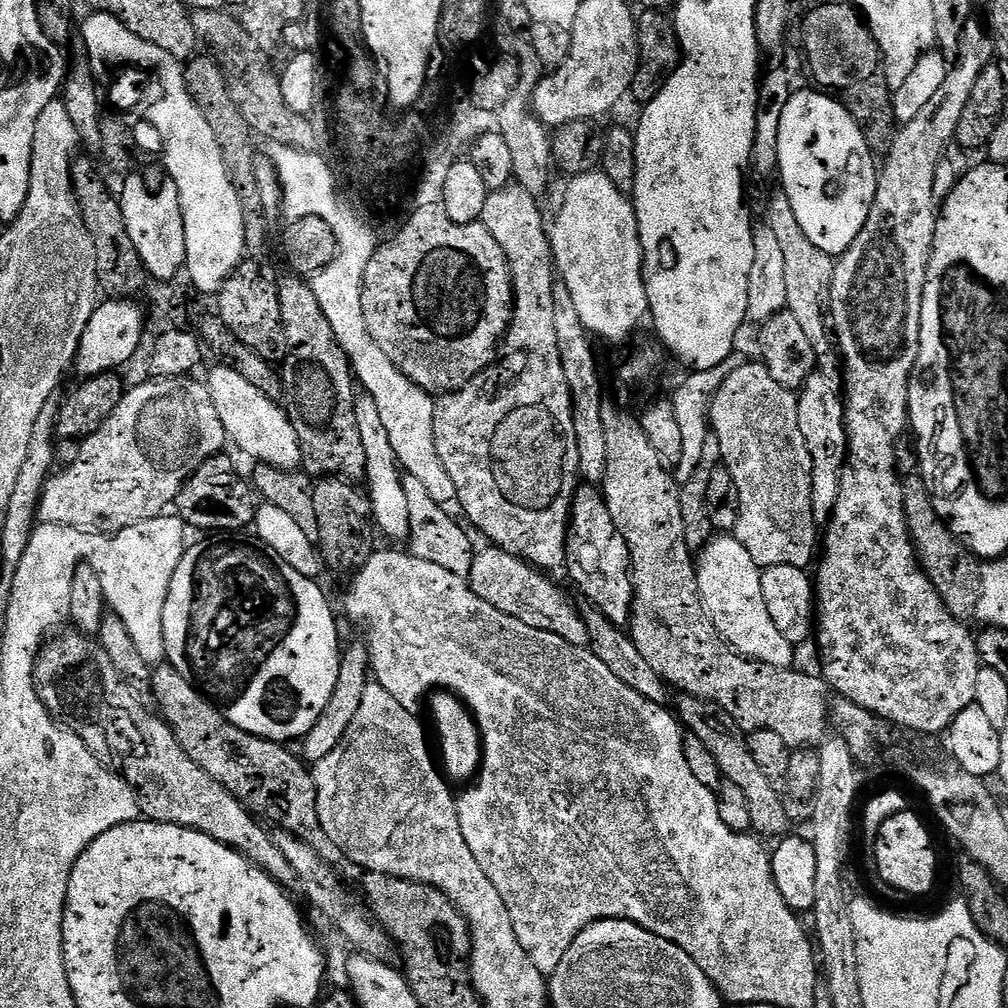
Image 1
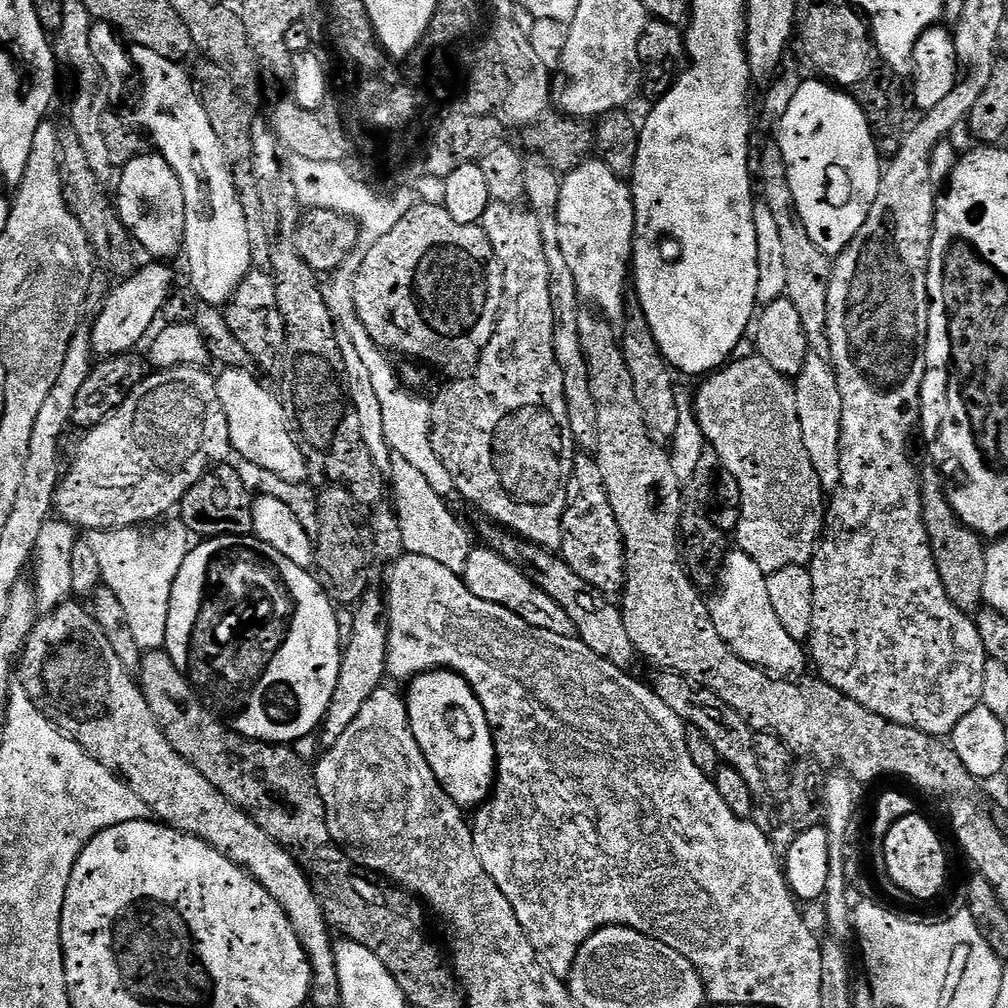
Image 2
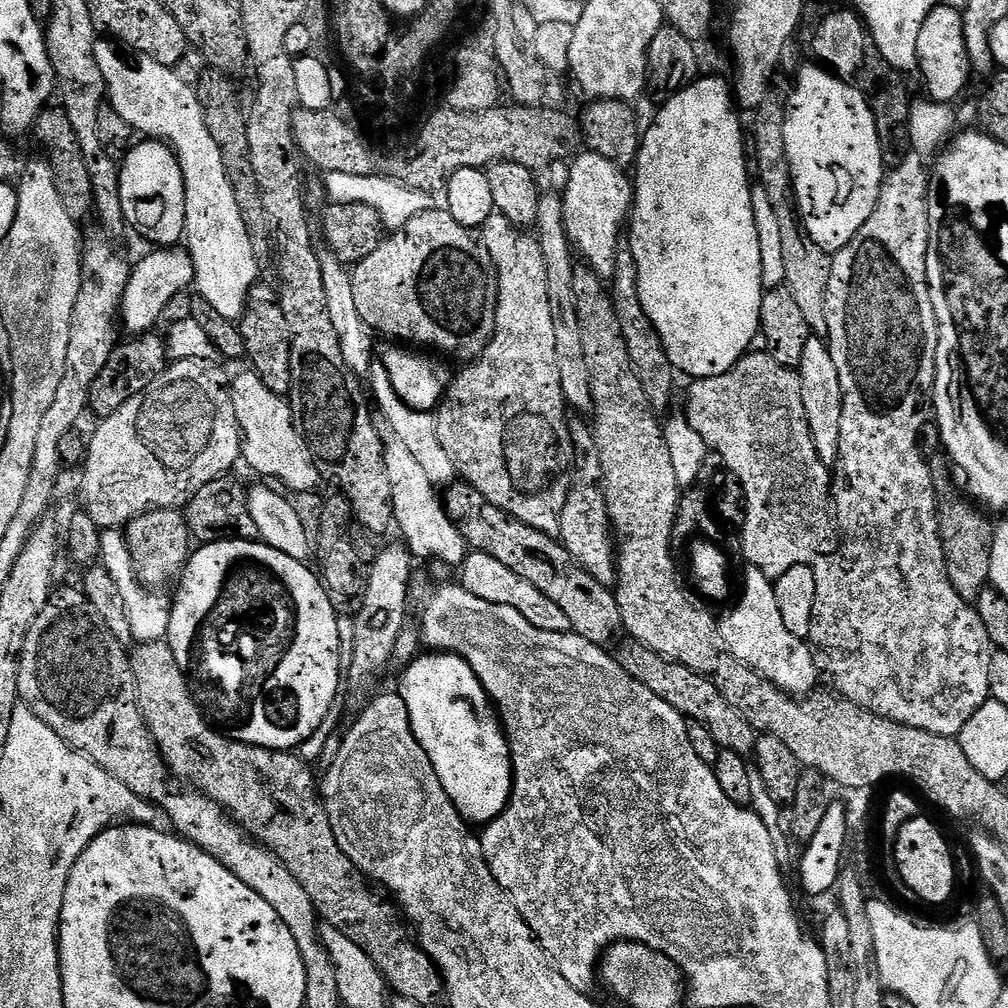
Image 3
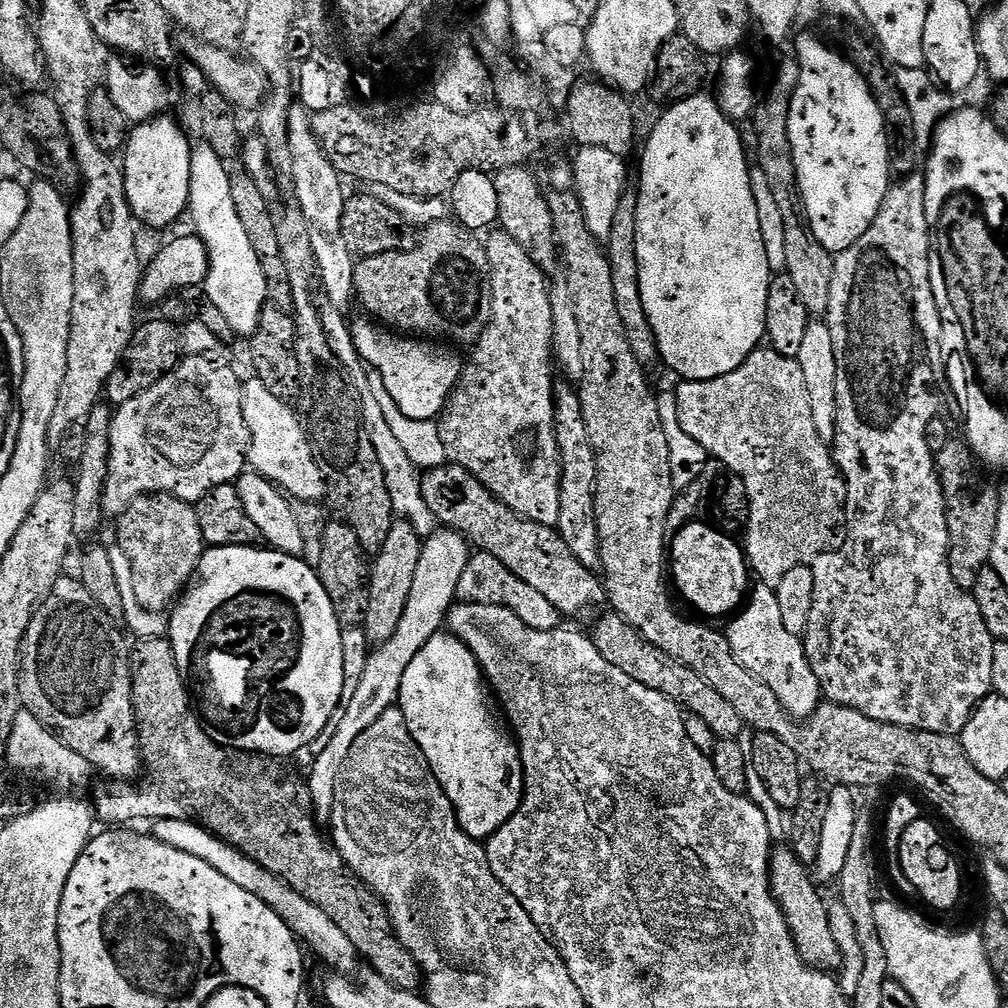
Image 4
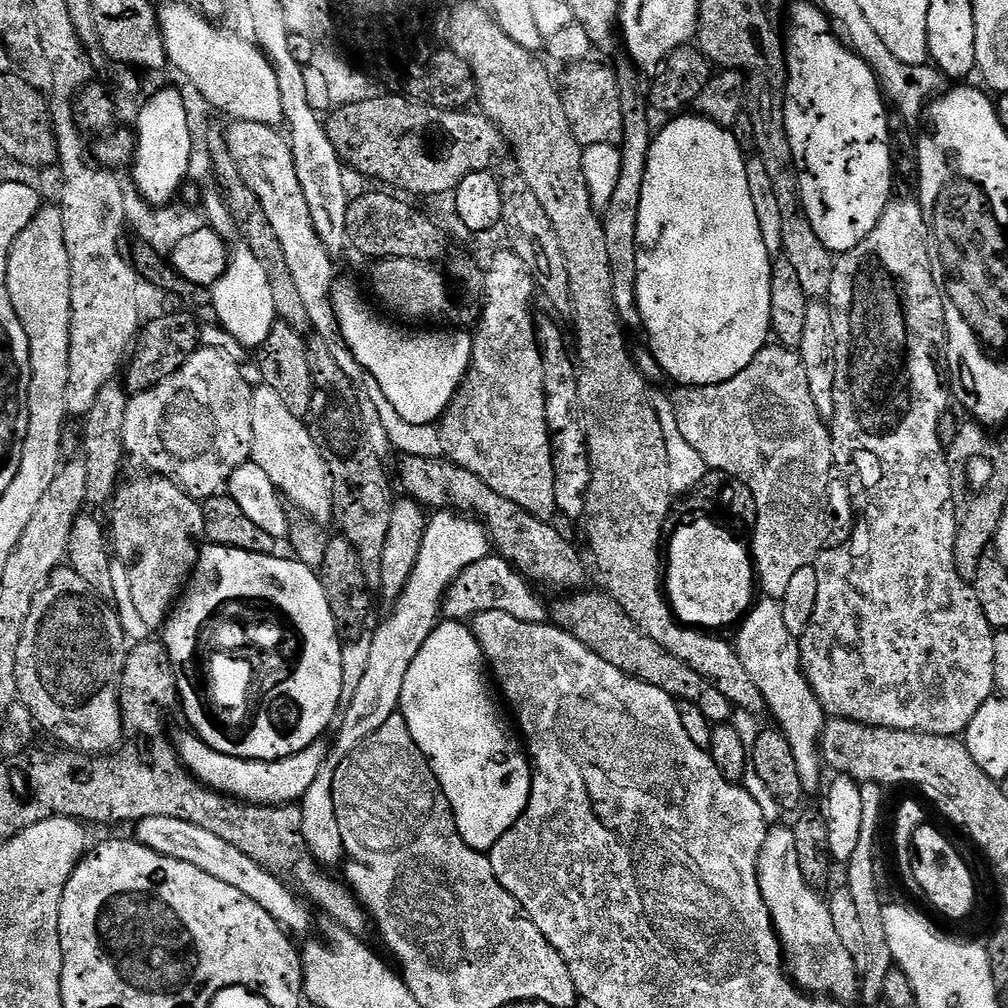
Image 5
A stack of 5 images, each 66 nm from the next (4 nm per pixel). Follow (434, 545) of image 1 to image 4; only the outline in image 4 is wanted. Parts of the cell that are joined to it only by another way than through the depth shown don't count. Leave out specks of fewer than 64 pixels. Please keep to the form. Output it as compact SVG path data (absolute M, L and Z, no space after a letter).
M351 371L349 380L355 386L356 396L359 398L362 410L362 422L366 429L366 434L370 434L370 443L374 445L374 454L378 454L378 462L382 465L382 478L386 482L386 491L390 494L393 513L399 519L410 522L414 530L418 530L421 538L427 538L437 531L438 521L436 515L432 513L432 505L422 498L422 486L420 485L421 473L414 462L406 458L406 450L402 450L402 445L398 443L398 438L394 438L394 430L390 430L390 424L386 422L386 416L382 412L382 406L374 399L371 393L369 378L366 374Z

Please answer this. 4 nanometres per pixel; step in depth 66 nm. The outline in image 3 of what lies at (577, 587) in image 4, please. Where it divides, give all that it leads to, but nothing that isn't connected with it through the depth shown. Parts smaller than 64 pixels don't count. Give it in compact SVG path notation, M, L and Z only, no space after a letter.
M453 482L443 489L442 501L448 517L460 528L464 543L469 549L482 554L490 554L497 562L502 562L509 570L514 570L518 578L526 578L530 586L542 590L550 602L555 602L558 607L570 618L572 631L576 635L586 638L586 642L594 642L601 646L608 643L616 636L616 631L621 631L620 611L616 601L615 591L609 585L590 578L574 558L555 536L548 536L545 532L534 530L522 522L518 522L510 514L498 510L494 502L486 502L478 490L469 484Z

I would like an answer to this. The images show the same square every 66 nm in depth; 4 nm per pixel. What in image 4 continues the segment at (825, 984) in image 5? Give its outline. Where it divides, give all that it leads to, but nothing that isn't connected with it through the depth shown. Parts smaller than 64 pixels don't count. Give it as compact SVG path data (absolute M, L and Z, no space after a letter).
M773 847L768 861L768 883L772 886L772 897L776 899L782 910L804 961L812 968L839 969L840 951L838 942L834 942L834 934L830 934L828 904L820 901L820 896L816 893L818 884L813 873L801 864L800 859L793 854L791 847Z

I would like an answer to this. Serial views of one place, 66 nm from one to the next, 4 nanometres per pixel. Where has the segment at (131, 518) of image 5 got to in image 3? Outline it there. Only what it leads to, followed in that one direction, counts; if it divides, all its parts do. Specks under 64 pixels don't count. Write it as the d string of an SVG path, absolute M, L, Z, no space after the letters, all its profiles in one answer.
M154 508L135 516L126 526L128 549L136 577L145 586L164 586L167 580L175 581L183 573L184 565L194 548L194 537L188 531L188 522L183 511L174 508Z

